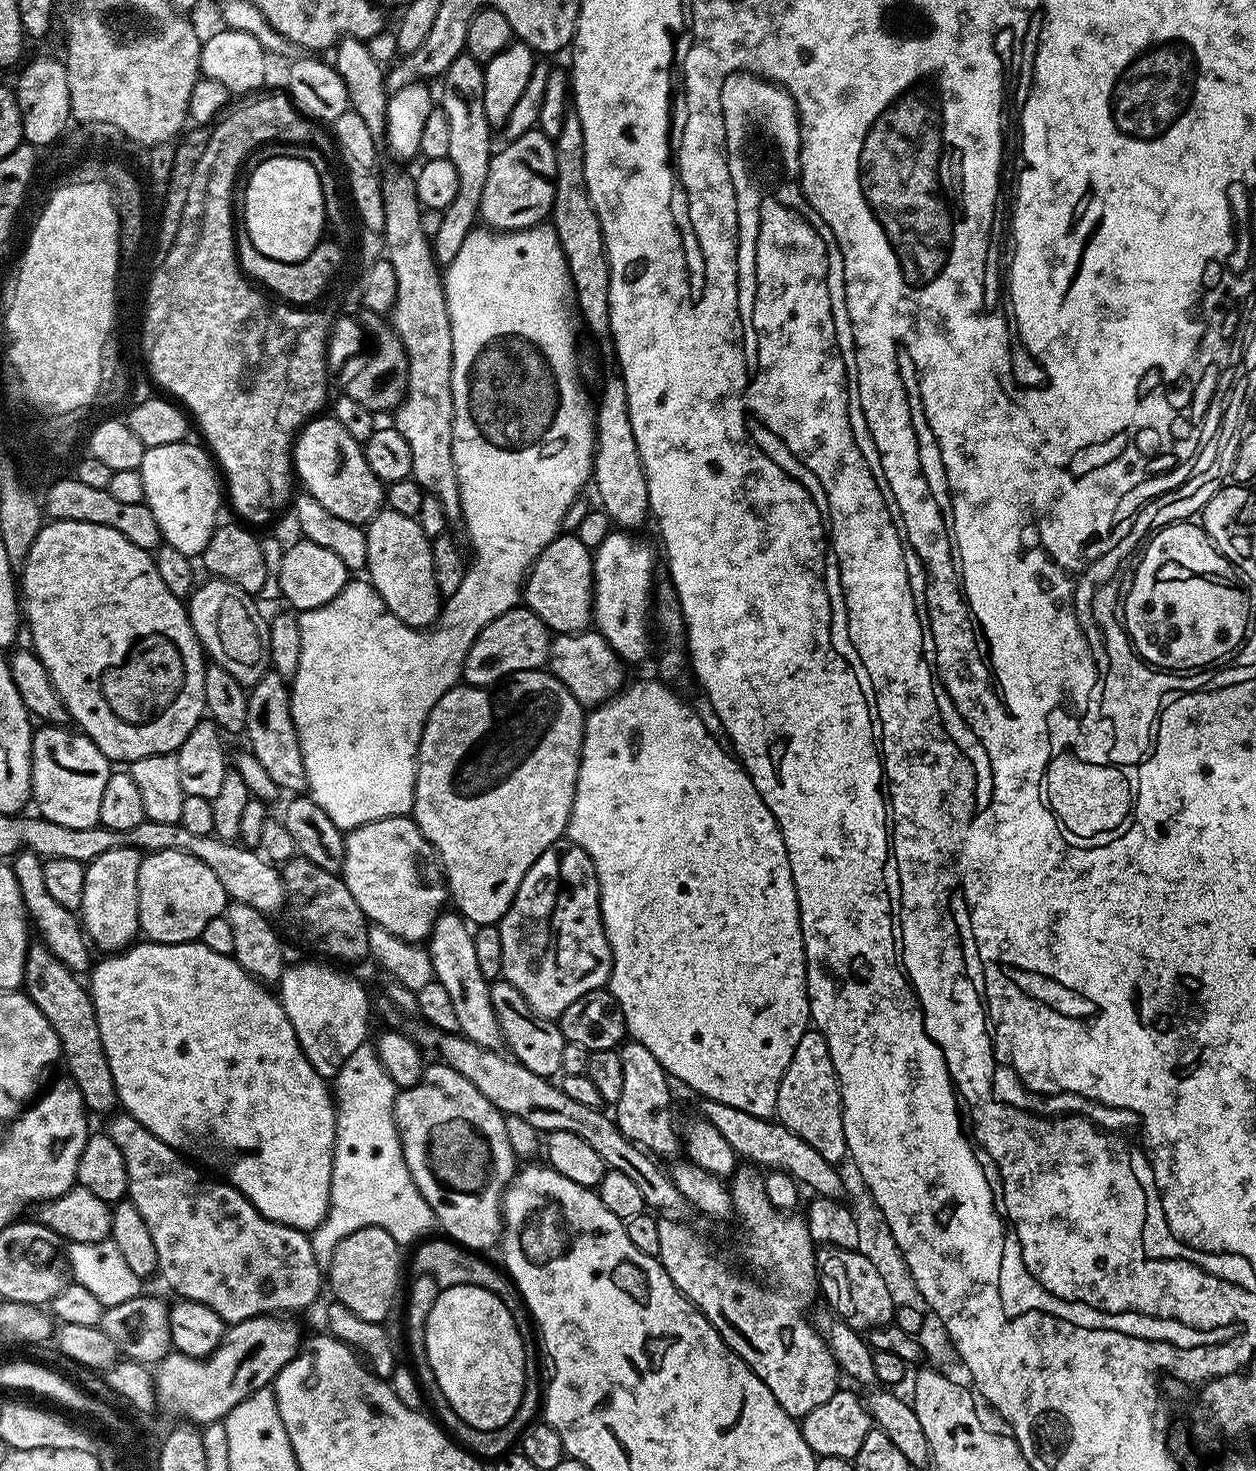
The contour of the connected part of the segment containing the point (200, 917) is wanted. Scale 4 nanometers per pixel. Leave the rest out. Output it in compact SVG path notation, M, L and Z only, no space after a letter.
M178 849L148 852L138 870L140 932L157 944L191 944L199 941L210 918L221 915L230 903L214 870Z

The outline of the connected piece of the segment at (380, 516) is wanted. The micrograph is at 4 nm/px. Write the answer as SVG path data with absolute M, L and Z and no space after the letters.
M385 507L376 513L376 517L366 525L366 569L367 579L376 593L386 602L388 610L396 615L403 624L411 628L431 628L440 617L442 597L434 582L434 566L432 565L432 542L422 530L419 519L415 516L398 514Z

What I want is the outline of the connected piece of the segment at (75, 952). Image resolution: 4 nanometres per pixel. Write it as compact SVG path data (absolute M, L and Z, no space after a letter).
M27 850L17 852L11 861L12 873L18 878L18 890L24 899L24 907L28 910L31 927L35 935L37 932L40 935L37 937L69 970L77 974L87 973L93 967L94 956L88 953L90 941L84 931L83 923L77 913L66 910L66 906L60 905L46 890L46 881L42 875L43 865L44 860L38 853Z

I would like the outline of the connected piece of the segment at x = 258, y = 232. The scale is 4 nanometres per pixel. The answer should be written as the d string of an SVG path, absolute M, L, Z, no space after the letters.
M276 157L263 161L247 173L245 214L242 223L250 234L250 242L265 260L298 262L320 243L326 230L324 198L320 174L302 158Z

